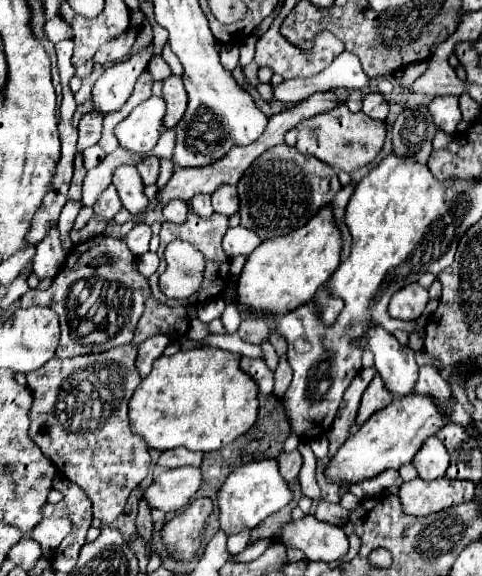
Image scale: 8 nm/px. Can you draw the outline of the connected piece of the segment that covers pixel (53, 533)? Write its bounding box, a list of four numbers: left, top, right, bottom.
[31,519,73,557]

